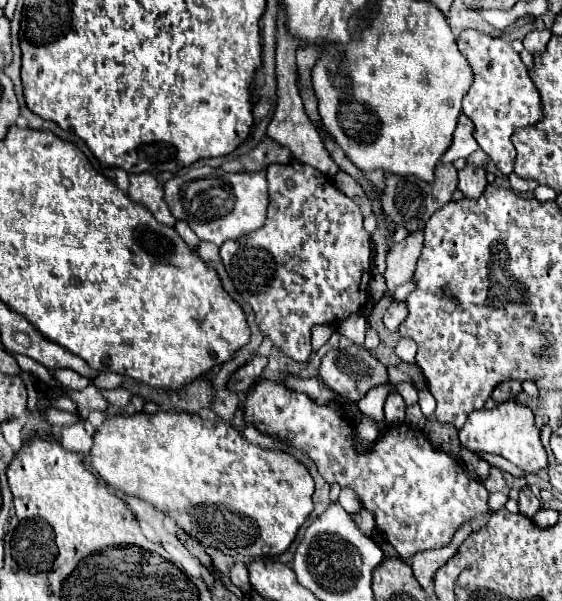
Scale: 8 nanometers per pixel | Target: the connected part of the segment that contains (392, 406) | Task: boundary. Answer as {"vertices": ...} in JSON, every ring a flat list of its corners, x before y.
{"vertices":[[390,393,384,405,384,413,386,413,386,423,388,425,398,425,404,421,406,417,406,405,402,401,402,397,398,393]]}

